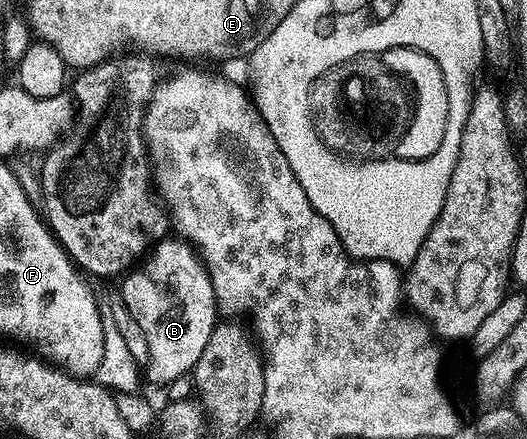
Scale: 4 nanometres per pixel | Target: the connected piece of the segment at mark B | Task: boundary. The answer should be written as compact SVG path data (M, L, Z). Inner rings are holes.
M165 237L156 244L154 250L137 266L123 276L124 284L120 293L124 297L122 305L134 315L146 337L148 346L148 362L146 379L161 385L170 384L176 377L191 372L196 366L198 357L202 357L202 349L206 349L206 341L210 341L210 333L218 322L218 308L212 282L208 270L200 256L187 242L176 237Z

